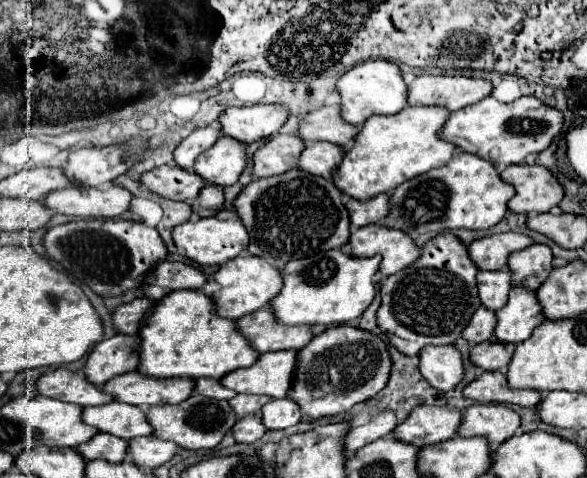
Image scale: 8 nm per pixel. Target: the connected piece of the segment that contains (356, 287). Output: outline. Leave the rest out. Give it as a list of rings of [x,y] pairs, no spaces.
[[[328,250],[310,258],[288,262],[282,272],[282,290],[270,300],[272,312],[280,324],[346,324],[362,316],[376,296],[372,276],[378,272],[382,256],[352,258],[340,250]]]

